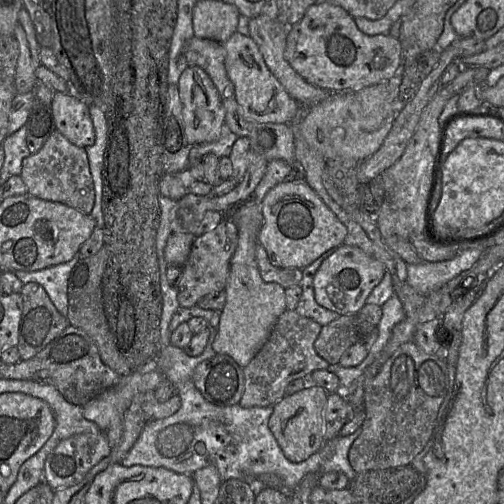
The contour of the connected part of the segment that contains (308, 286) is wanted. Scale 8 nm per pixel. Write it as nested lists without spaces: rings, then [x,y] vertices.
[[[333,248],[325,252],[322,256],[317,258],[312,264],[310,264],[309,266],[302,270],[303,277],[300,282],[300,286],[302,288],[302,295],[298,302],[296,311],[299,315],[316,321],[322,327],[331,323],[333,320],[338,319],[340,315],[336,312],[333,312],[320,306],[316,302],[313,284],[314,276],[318,271],[319,267],[321,266],[321,264],[323,263],[323,261],[326,258],[328,258],[336,249],[337,248]]]

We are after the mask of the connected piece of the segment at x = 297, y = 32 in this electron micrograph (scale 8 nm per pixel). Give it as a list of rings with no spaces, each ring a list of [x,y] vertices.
[[[318,1],[302,20],[289,26],[285,58],[308,83],[329,92],[359,90],[394,80],[402,68],[398,38],[387,34],[369,36],[361,32],[355,19],[343,8]]]

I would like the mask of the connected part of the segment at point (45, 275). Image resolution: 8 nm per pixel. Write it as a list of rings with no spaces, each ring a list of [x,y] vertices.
[[[78,253],[70,261],[47,267],[42,270],[26,272],[14,271],[17,278],[25,285],[35,282],[48,293],[57,310],[67,318],[68,313],[68,280],[71,270],[81,258]]]

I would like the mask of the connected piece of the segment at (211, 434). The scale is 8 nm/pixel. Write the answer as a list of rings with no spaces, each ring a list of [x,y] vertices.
[[[159,195],[158,201],[161,208],[161,219],[157,231],[156,245],[158,263],[160,267],[160,286],[163,297],[163,311],[160,325],[162,349],[159,355],[157,356],[156,367],[163,374],[165,374],[166,379],[170,380],[175,385],[177,394],[181,399],[181,406],[178,411],[175,412],[173,415],[159,420],[153,420],[146,424],[132,448],[122,459],[121,464],[127,467],[133,465],[164,467],[178,473],[189,475],[192,475],[198,469],[201,469],[208,465],[213,465],[217,468],[222,482],[231,478],[236,478],[253,484],[257,489],[260,487],[265,487],[258,486],[258,483],[256,483],[257,477],[260,474],[274,473],[283,480],[285,486],[284,491],[291,491],[295,489],[296,486],[302,480],[302,478],[308,473],[317,473],[323,475],[327,472],[336,471],[345,474],[350,481],[353,480],[356,477],[357,473],[352,469],[351,465],[349,464],[348,452],[353,442],[361,434],[361,427],[359,427],[355,432],[348,436],[342,437],[339,435],[330,441],[325,441],[321,448],[314,454],[312,454],[310,457],[308,457],[306,460],[302,462],[292,462],[285,457],[277,440],[269,429],[268,422],[273,412],[273,406],[245,408],[240,406],[239,403],[224,407],[216,406],[208,402],[202,396],[201,392],[195,387],[195,384],[192,379],[195,367],[202,361],[211,358],[216,354],[213,350],[213,342],[217,335],[217,328],[211,328],[208,343],[204,351],[198,356],[189,356],[184,351],[184,349],[171,344],[171,331],[169,330],[169,324],[173,315],[180,307],[180,305],[178,302],[178,288],[171,286],[166,279],[167,269],[169,265],[167,264],[164,256],[164,249],[166,246],[167,239],[171,234],[170,212],[177,201],[164,197],[163,195]]]

